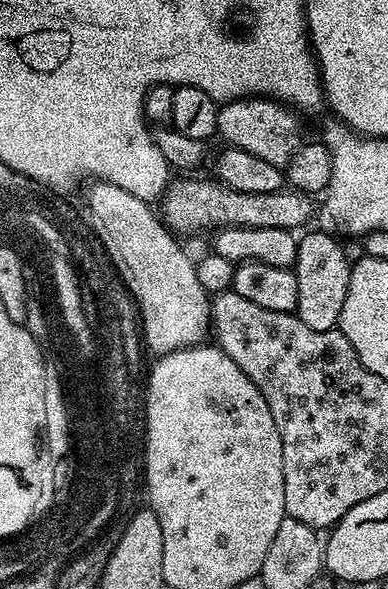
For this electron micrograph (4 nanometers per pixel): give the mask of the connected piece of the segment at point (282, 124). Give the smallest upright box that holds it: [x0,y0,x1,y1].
[218,97,302,168]

